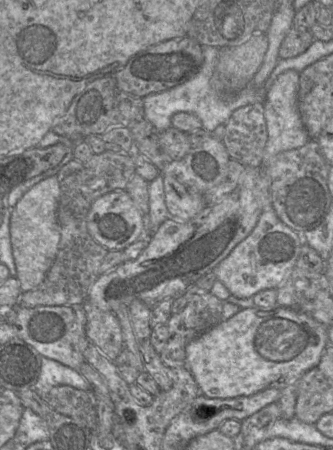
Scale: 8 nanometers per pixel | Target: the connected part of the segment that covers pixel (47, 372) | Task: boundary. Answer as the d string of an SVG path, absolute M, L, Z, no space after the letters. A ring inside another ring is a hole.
M42 357L40 375L34 391L43 398L51 388L58 385L67 385L82 391L92 391L91 385L78 371L55 360Z

